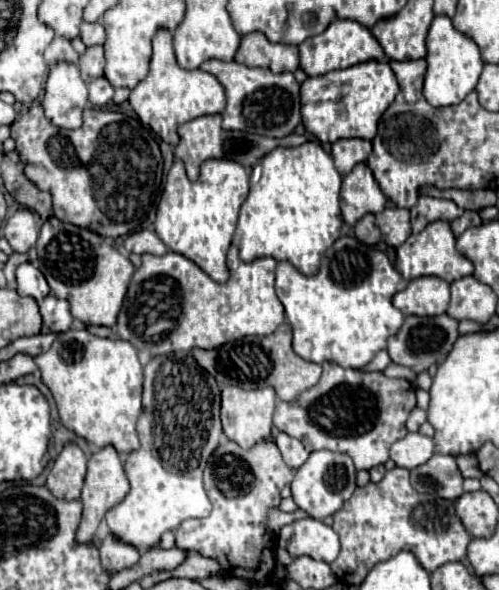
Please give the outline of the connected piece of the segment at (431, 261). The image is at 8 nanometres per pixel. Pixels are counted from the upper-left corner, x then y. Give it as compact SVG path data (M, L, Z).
M436 220L430 222L420 234L412 234L398 250L396 250L396 270L404 276L404 280L418 276L438 276L446 282L454 282L458 278L470 276L474 272L472 262L456 250L456 238L450 230L448 222Z

